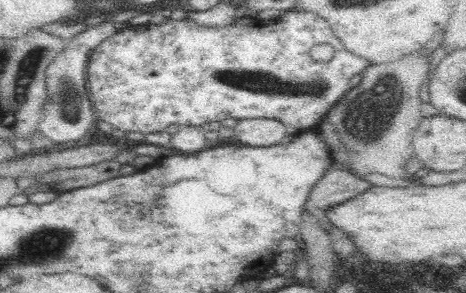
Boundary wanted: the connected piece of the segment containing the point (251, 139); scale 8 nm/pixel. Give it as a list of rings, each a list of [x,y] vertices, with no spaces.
[[[270,118],[238,120],[233,127],[232,139],[238,139],[250,147],[269,147],[282,144],[280,141],[286,137],[286,127],[281,121]]]

